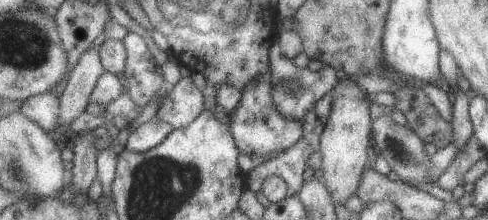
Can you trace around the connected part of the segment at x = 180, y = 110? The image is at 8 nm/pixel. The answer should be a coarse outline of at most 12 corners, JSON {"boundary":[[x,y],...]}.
{"boundary":[[189,76],[172,87],[156,117],[176,129],[207,109],[205,93]]}

